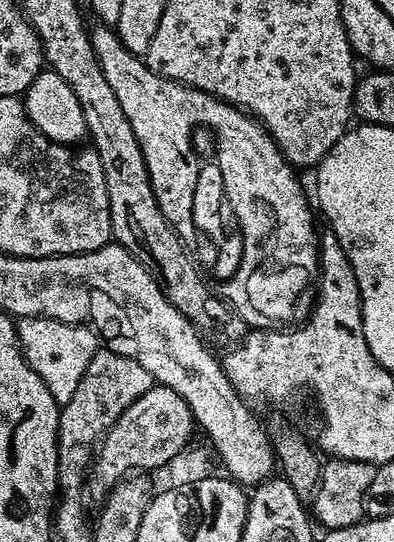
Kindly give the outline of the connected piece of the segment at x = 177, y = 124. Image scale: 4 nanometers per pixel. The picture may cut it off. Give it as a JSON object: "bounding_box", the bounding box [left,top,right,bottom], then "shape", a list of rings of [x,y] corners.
{"bounding_box":[90,27,320,288],"shape":[[[97,27],[90,28],[90,41],[96,50],[96,58],[104,70],[104,78],[108,78],[108,86],[112,86],[112,94],[116,94],[116,102],[120,102],[120,110],[124,110],[124,118],[132,122],[136,142],[140,142],[144,162],[148,166],[154,197],[168,223],[183,238],[195,235],[192,202],[200,160],[191,140],[195,129],[209,128],[216,137],[216,161],[223,171],[227,197],[238,222],[242,226],[258,224],[263,234],[273,234],[287,245],[298,244],[298,284],[302,288],[308,287],[309,284],[311,287],[312,281],[320,272],[320,232],[319,229],[314,229],[315,209],[312,204],[310,209],[310,204],[306,201],[306,192],[298,181],[299,173],[285,160],[274,139],[267,136],[266,129],[242,109],[226,104],[215,96],[209,96],[198,88],[178,84],[175,80],[169,80],[167,76],[153,72],[143,57],[132,54],[127,48],[122,47],[117,31],[113,27]]]}

